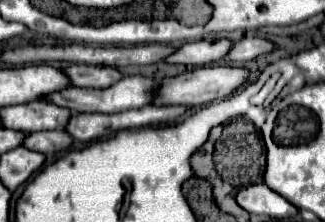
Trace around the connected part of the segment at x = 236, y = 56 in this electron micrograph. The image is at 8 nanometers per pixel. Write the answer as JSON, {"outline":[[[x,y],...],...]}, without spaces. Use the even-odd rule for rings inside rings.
{"outline":[[[247,37],[247,39],[241,39],[241,41],[235,41],[233,43],[233,49],[229,51],[227,59],[231,61],[251,61],[251,59],[257,59],[259,55],[267,55],[267,53],[273,53],[277,49],[277,45],[269,39],[261,39],[261,37]]]}

